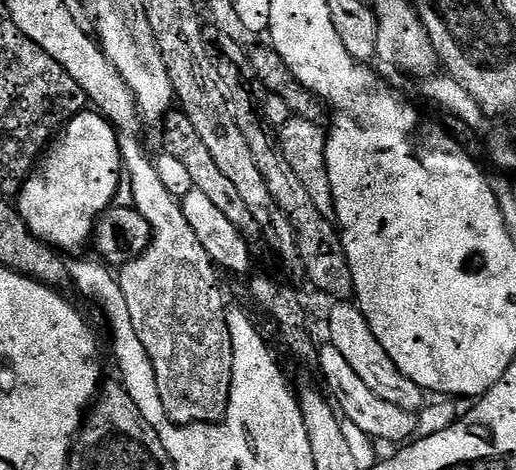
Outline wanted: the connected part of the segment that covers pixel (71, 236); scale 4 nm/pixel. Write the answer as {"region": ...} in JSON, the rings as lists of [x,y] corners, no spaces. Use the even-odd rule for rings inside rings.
{"region":[[[84,109],[68,121],[67,126],[48,146],[17,196],[19,215],[40,241],[63,253],[82,252],[79,250],[86,243],[88,246],[92,242],[96,219],[116,202],[115,194],[119,191],[119,175],[121,179],[121,172],[124,170],[123,158],[119,152],[119,136],[120,132],[111,126],[104,115],[94,109]]]}

